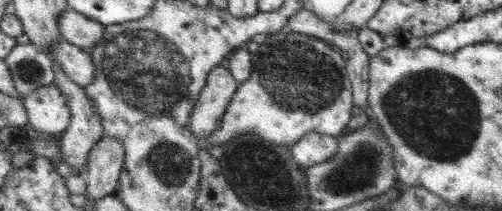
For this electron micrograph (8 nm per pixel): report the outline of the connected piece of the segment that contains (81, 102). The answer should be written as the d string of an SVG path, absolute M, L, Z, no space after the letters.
M52 60L53 67L56 70L56 79L53 83L57 83L57 86L61 87L61 90L65 92L65 98L69 100L69 106L72 111L72 122L70 122L68 129L62 133L61 137L61 158L71 166L74 170L73 173L77 173L87 168L90 152L105 135L105 127L102 125L98 108L93 104L93 100L89 98L85 89L80 84L74 83L74 80L71 80L63 70L63 67L56 60Z

